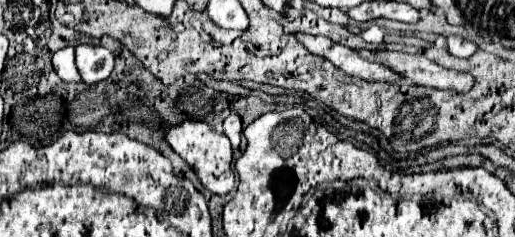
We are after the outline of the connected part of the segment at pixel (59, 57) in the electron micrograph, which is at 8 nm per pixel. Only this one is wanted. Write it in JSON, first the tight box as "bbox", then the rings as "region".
{"bbox":[52,46,82,82],"region":[[[72,46],[54,52],[52,64],[54,64],[56,74],[58,74],[64,82],[80,82],[80,80],[82,80],[82,78],[80,78],[80,72],[78,72],[78,68],[76,68],[76,62],[74,62],[74,48],[72,48]]]}

